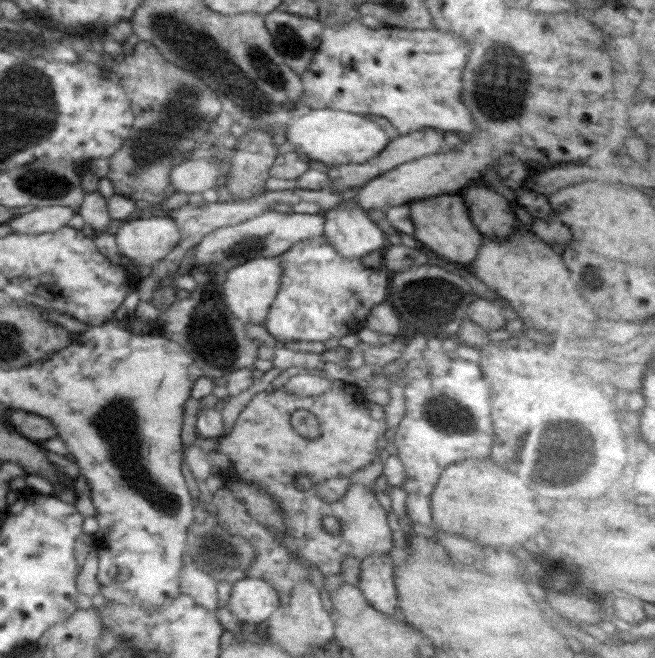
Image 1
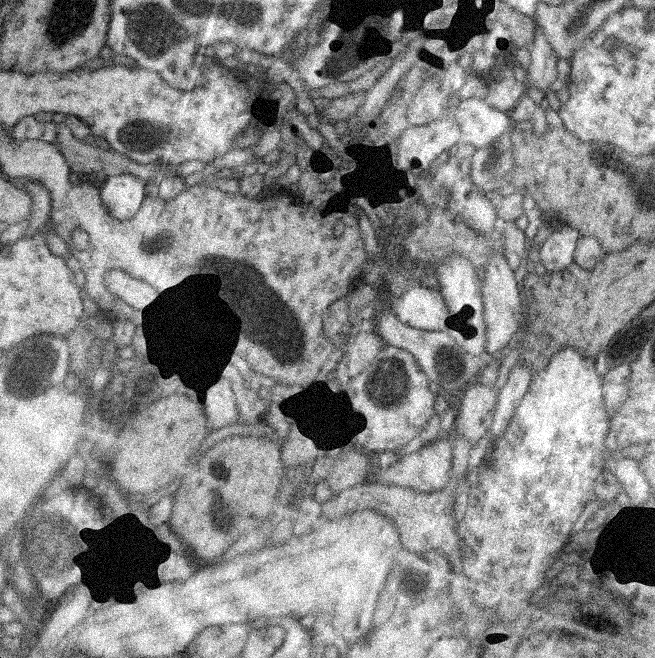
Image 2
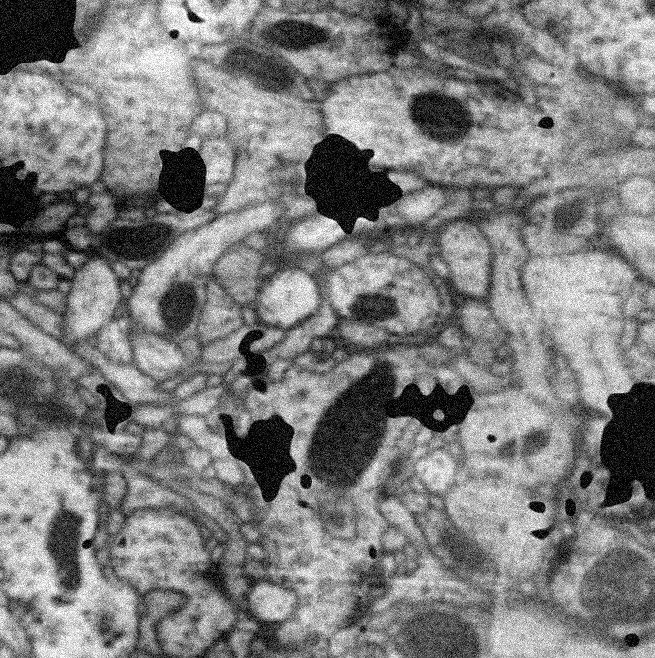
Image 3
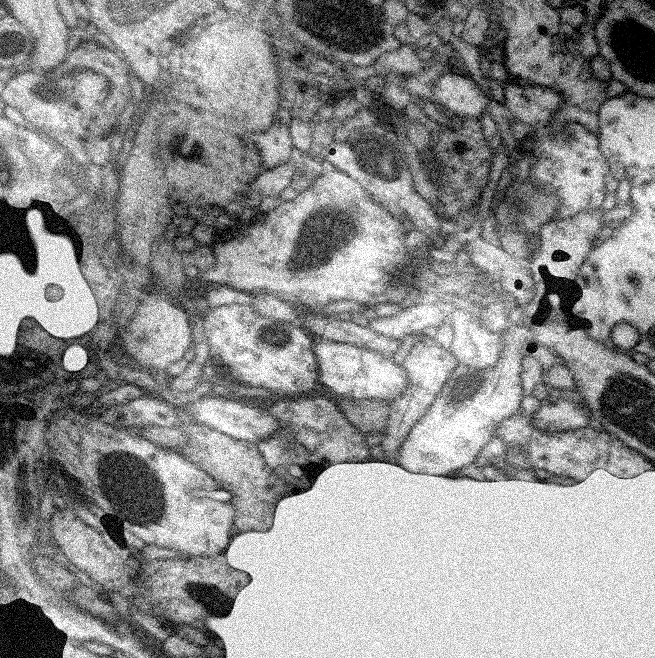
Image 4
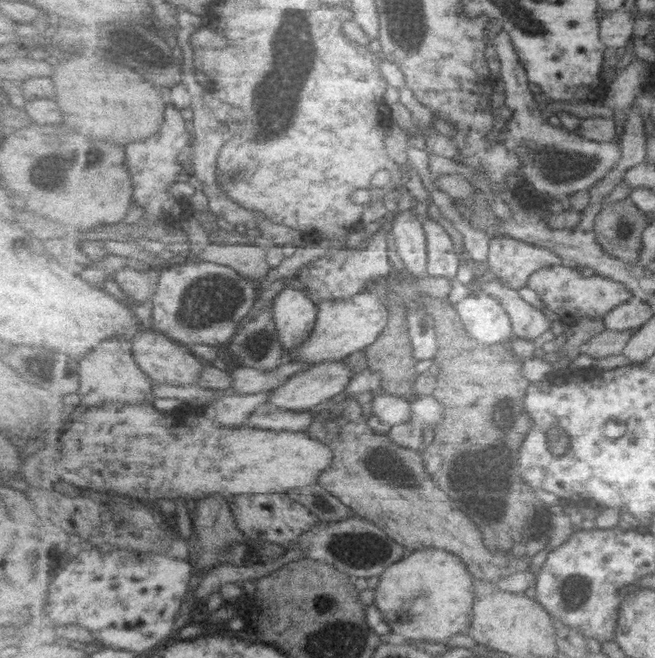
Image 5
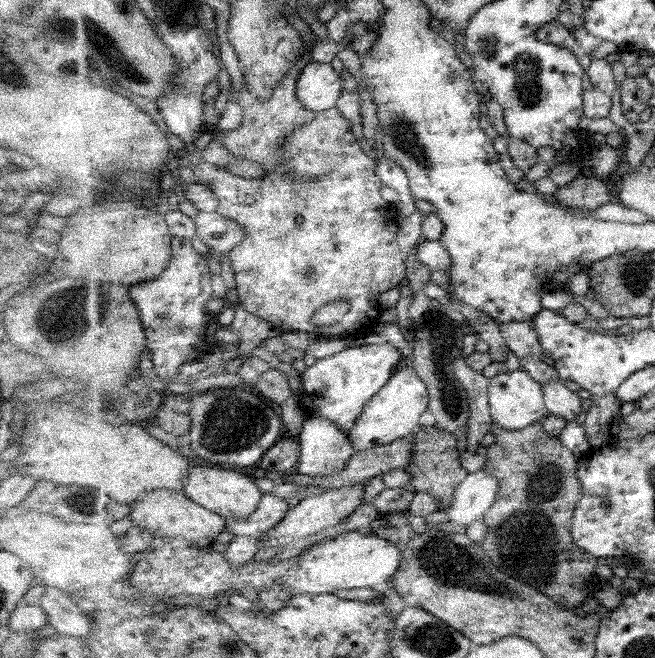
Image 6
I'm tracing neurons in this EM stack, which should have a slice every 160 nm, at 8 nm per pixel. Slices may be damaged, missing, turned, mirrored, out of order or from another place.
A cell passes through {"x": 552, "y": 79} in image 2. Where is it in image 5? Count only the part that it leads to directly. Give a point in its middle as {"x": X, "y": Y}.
{"x": 612, "y": 343}

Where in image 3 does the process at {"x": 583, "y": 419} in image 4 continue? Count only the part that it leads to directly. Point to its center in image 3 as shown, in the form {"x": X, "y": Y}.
{"x": 93, "y": 295}

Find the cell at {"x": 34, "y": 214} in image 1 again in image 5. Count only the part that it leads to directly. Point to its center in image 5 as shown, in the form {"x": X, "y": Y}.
{"x": 634, "y": 313}

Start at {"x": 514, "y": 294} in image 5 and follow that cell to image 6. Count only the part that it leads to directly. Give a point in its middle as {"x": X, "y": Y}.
{"x": 561, "y": 402}

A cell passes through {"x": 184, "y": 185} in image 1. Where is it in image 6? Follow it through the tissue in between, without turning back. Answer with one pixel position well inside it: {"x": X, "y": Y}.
{"x": 477, "y": 495}

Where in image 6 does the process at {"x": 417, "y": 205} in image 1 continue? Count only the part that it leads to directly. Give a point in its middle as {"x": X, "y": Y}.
{"x": 233, "y": 495}

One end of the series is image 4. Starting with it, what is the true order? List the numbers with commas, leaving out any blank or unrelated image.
4, 3, 2, 5, 6, 1

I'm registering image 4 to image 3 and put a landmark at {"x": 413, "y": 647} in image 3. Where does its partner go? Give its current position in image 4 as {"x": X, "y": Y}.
{"x": 354, "y": 5}

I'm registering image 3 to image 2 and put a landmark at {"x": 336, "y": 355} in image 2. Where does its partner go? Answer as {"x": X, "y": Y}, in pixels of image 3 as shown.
{"x": 366, "y": 356}

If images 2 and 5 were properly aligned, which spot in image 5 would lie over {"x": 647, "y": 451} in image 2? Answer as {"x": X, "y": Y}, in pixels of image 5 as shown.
{"x": 232, "y": 559}

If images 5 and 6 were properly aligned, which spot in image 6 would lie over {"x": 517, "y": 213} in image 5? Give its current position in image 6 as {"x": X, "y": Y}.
{"x": 532, "y": 288}

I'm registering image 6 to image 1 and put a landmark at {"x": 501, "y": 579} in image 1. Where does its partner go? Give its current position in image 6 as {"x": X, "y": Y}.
{"x": 82, "y": 184}

